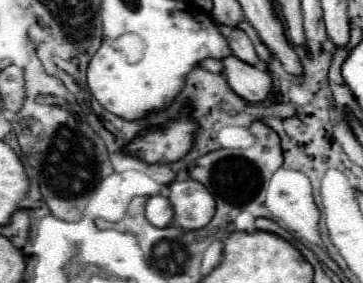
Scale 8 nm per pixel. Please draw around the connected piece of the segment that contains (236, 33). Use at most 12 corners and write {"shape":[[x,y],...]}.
{"shape":[[220,26],[234,56],[252,66],[260,58],[240,28]]}

